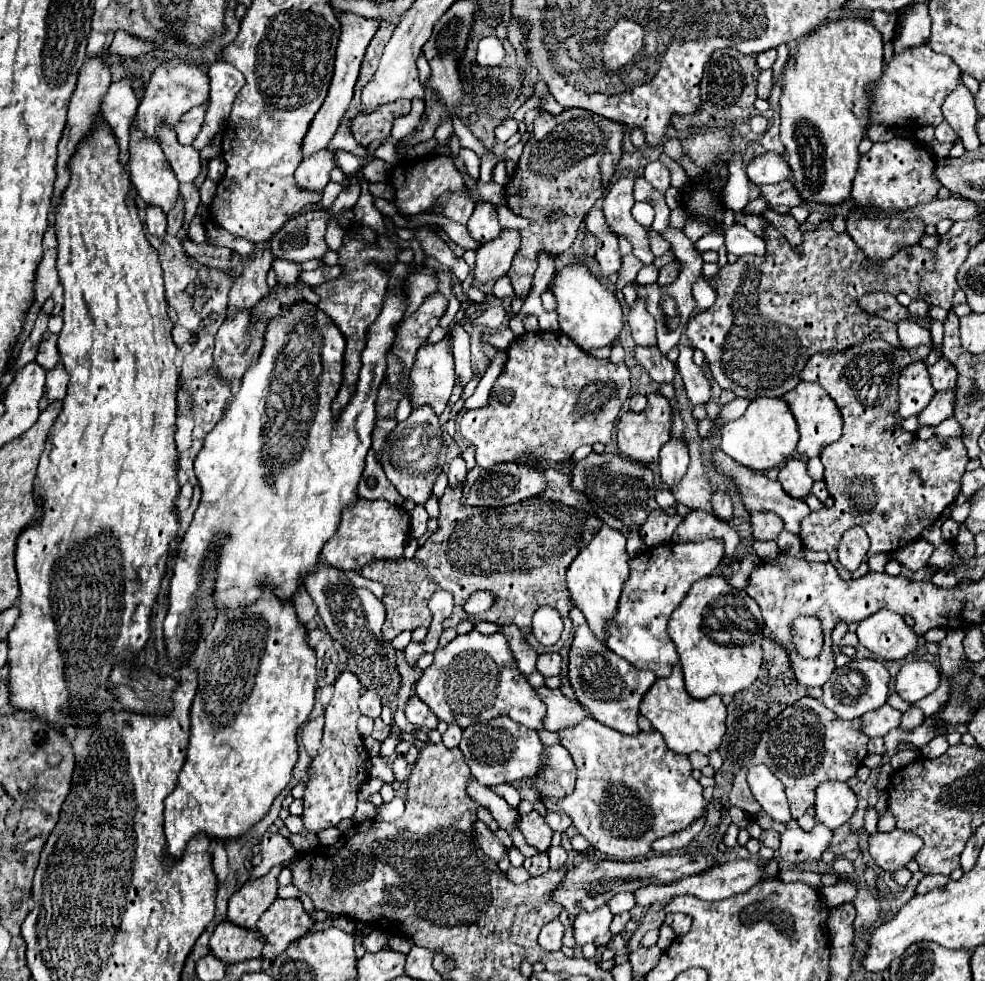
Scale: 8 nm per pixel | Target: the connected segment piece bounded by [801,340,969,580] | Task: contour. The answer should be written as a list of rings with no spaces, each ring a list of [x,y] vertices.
[[[871,340],[863,342],[859,346],[851,346],[843,352],[825,352],[815,354],[809,358],[801,372],[801,380],[821,384],[827,394],[837,402],[839,412],[843,416],[843,434],[837,442],[829,444],[821,452],[821,462],[825,466],[825,484],[829,490],[829,496],[833,498],[833,506],[825,512],[811,512],[801,522],[801,540],[803,546],[809,550],[823,550],[829,554],[829,562],[837,568],[839,576],[843,580],[865,576],[867,564],[863,562],[855,572],[845,570],[837,562],[837,544],[845,530],[853,526],[865,528],[865,532],[871,538],[871,548],[867,556],[873,556],[877,552],[895,552],[903,548],[905,544],[919,540],[923,528],[933,526],[941,512],[955,502],[957,494],[961,492],[961,476],[965,472],[965,466],[969,462],[967,450],[963,446],[961,438],[941,438],[933,436],[929,440],[919,440],[911,432],[901,430],[901,416],[897,412],[899,396],[897,396],[897,378],[901,370],[917,360],[927,358],[931,352],[931,346],[919,346],[919,348],[893,348],[891,344],[883,340]]]

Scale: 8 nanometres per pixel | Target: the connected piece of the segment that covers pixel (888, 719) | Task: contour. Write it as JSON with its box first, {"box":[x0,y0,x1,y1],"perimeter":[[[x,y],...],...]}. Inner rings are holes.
{"box":[861,704,901,738],"perimeter":[[[883,704],[879,710],[861,716],[861,732],[865,732],[865,736],[869,738],[885,736],[889,730],[899,726],[899,720],[901,720],[901,712],[891,708],[889,704]]]}

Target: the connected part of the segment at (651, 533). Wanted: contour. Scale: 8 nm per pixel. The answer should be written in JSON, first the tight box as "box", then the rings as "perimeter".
{"box":[641,510,683,546],"perimeter":[[[663,510],[651,512],[647,522],[641,528],[641,538],[645,546],[657,546],[657,544],[669,544],[675,528],[679,526],[683,518],[681,516],[669,516]]]}

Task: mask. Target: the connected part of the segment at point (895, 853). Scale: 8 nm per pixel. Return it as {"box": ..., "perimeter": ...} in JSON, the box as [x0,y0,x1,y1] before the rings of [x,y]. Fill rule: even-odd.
{"box":[869,832,923,872],"perimeter":[[[873,832],[869,834],[869,854],[877,866],[885,872],[895,872],[913,860],[913,856],[923,848],[923,840],[913,832]]]}

